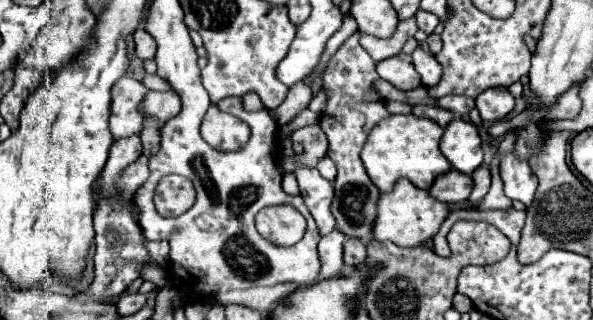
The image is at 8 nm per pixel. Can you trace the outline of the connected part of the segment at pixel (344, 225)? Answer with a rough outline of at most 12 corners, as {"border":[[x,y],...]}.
{"border":[[354,32],[328,62],[320,128],[338,168],[336,230],[372,240],[382,192],[360,150],[388,118]]}

